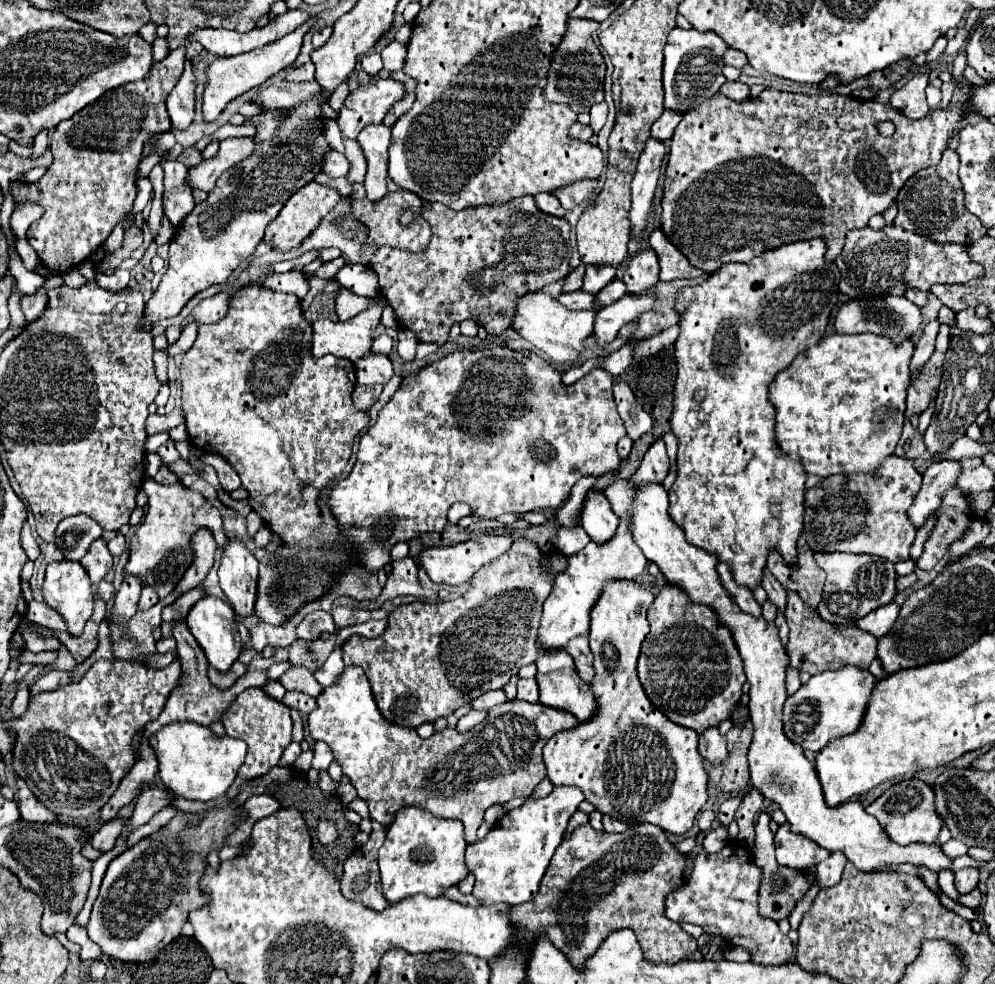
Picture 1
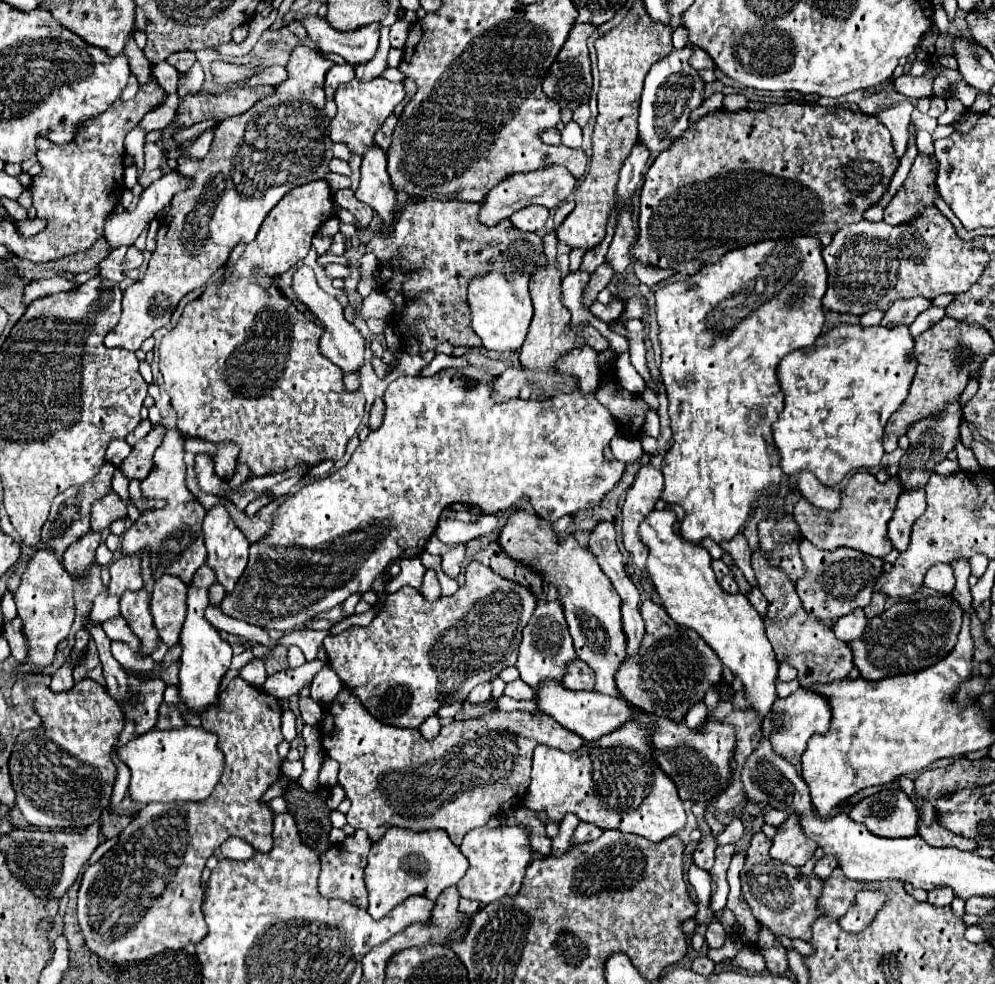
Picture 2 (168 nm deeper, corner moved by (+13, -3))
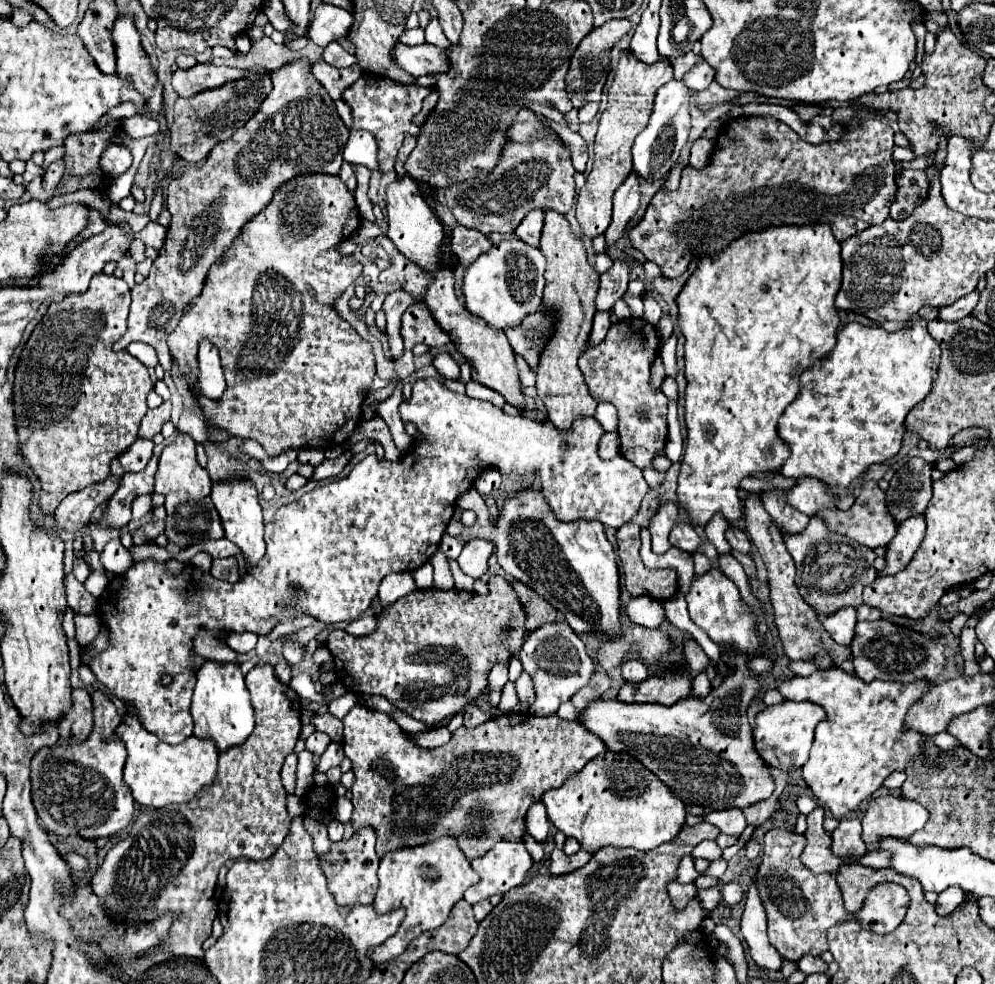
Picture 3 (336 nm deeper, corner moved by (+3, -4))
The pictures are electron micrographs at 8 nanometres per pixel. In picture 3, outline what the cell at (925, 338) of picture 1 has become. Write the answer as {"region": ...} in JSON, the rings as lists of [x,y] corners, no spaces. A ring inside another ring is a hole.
{"region":[[[970,293],[962,299],[958,299],[956,303],[948,305],[948,307],[940,307],[938,309],[938,321],[956,321],[962,319],[966,315],[970,315],[972,307],[976,307],[978,303],[978,293]]]}

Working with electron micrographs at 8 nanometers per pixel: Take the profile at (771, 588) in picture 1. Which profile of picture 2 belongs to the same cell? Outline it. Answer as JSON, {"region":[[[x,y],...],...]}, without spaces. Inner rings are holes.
{"region":[[[736,534],[732,540],[726,540],[726,542],[720,542],[720,546],[732,554],[736,566],[744,572],[746,580],[750,586],[756,586],[756,578],[754,578],[754,570],[750,566],[750,558],[752,558],[752,552],[748,548],[748,542],[742,534]]]}

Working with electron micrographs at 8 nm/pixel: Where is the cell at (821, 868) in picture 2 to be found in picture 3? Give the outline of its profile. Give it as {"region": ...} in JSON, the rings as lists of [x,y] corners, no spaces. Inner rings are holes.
{"region":[[[840,819],[840,825],[832,833],[832,851],[840,859],[860,859],[866,851],[866,843],[860,839],[862,827],[858,819]]]}

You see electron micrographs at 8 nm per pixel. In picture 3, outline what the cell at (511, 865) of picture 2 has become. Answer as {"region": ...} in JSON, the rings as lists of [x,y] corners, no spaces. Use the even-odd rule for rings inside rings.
{"region":[[[502,839],[492,849],[488,849],[486,855],[482,855],[478,859],[472,859],[472,869],[480,875],[480,881],[478,881],[478,885],[470,887],[464,893],[464,899],[470,905],[474,905],[474,903],[478,903],[482,899],[492,897],[492,895],[504,895],[510,889],[514,889],[514,887],[518,887],[518,885],[522,885],[526,881],[526,875],[528,875],[532,865],[534,865],[534,861],[532,861],[530,853],[526,851],[524,841],[506,841],[506,839]]]}

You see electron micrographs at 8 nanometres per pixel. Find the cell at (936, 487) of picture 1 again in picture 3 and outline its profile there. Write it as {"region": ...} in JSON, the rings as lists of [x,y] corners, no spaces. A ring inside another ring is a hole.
{"region":[[[912,515],[906,521],[902,521],[900,527],[898,527],[896,537],[888,545],[886,569],[882,573],[884,575],[900,573],[910,563],[910,559],[914,557],[914,553],[920,547],[924,535],[926,535],[924,515]]]}

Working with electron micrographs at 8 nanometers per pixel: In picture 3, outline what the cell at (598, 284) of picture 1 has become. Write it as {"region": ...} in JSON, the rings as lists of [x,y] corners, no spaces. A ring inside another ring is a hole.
{"region":[[[632,171],[614,195],[614,217],[608,231],[604,233],[606,249],[614,247],[616,241],[624,235],[638,207],[640,207],[640,177],[636,175],[636,171]]]}

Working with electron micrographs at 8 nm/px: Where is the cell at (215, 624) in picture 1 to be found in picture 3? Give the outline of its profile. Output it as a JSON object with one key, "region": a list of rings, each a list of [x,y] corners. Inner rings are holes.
{"region":[[[206,659],[196,669],[192,717],[194,717],[194,735],[216,741],[218,751],[226,751],[232,745],[244,743],[244,739],[252,733],[254,727],[254,711],[238,663],[220,663]]]}

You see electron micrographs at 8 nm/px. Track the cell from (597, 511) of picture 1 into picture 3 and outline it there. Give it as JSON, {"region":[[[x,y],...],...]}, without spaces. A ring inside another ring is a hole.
{"region":[[[628,659],[628,661],[624,661],[624,665],[622,665],[622,677],[626,681],[632,681],[632,683],[644,681],[648,677],[646,663],[642,663],[642,659]]]}

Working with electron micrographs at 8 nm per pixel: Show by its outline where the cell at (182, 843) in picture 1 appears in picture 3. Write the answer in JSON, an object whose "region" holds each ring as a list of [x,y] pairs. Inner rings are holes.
{"region":[[[268,663],[252,669],[246,675],[246,689],[250,691],[256,727],[242,745],[220,753],[216,783],[204,791],[200,799],[192,799],[192,803],[174,803],[172,807],[142,811],[132,825],[132,833],[108,851],[102,867],[90,881],[92,891],[104,903],[104,909],[108,911],[108,917],[114,925],[142,925],[162,915],[174,915],[168,939],[152,947],[148,955],[164,951],[202,959],[202,943],[212,935],[212,921],[218,913],[218,903],[212,901],[218,869],[228,859],[238,857],[246,857],[250,861],[270,859],[290,831],[292,817],[286,811],[286,789],[282,785],[280,771],[284,759],[294,751],[294,745],[300,737],[300,699],[294,689],[282,685],[276,679],[274,667]]]}

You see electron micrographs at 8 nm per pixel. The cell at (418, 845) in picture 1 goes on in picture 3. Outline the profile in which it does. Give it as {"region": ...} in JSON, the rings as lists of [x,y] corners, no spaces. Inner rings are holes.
{"region":[[[440,837],[432,843],[424,843],[416,847],[400,847],[394,853],[384,855],[384,859],[380,859],[378,879],[380,885],[372,907],[378,913],[388,913],[392,909],[404,907],[406,917],[404,923],[400,925],[400,931],[374,951],[372,961],[376,967],[400,955],[408,943],[420,933],[440,927],[448,919],[452,905],[462,899],[464,891],[478,883],[476,871],[470,867],[466,855],[458,849],[458,841],[454,837]]]}

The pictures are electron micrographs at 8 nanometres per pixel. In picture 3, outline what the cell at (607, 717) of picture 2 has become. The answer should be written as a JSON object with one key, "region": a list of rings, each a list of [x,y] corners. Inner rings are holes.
{"region":[[[736,655],[736,671],[726,677],[712,693],[702,701],[696,697],[682,699],[672,707],[666,705],[646,705],[646,703],[624,703],[618,699],[594,699],[580,711],[580,725],[584,725],[590,733],[598,735],[610,751],[628,751],[632,753],[644,767],[648,767],[660,781],[664,781],[672,793],[682,799],[688,807],[702,805],[708,811],[716,809],[732,809],[732,807],[750,807],[758,801],[764,801],[774,791],[774,779],[770,777],[766,763],[756,755],[752,727],[746,717],[748,703],[758,693],[760,683],[758,677],[748,673],[748,659],[740,659]]]}

